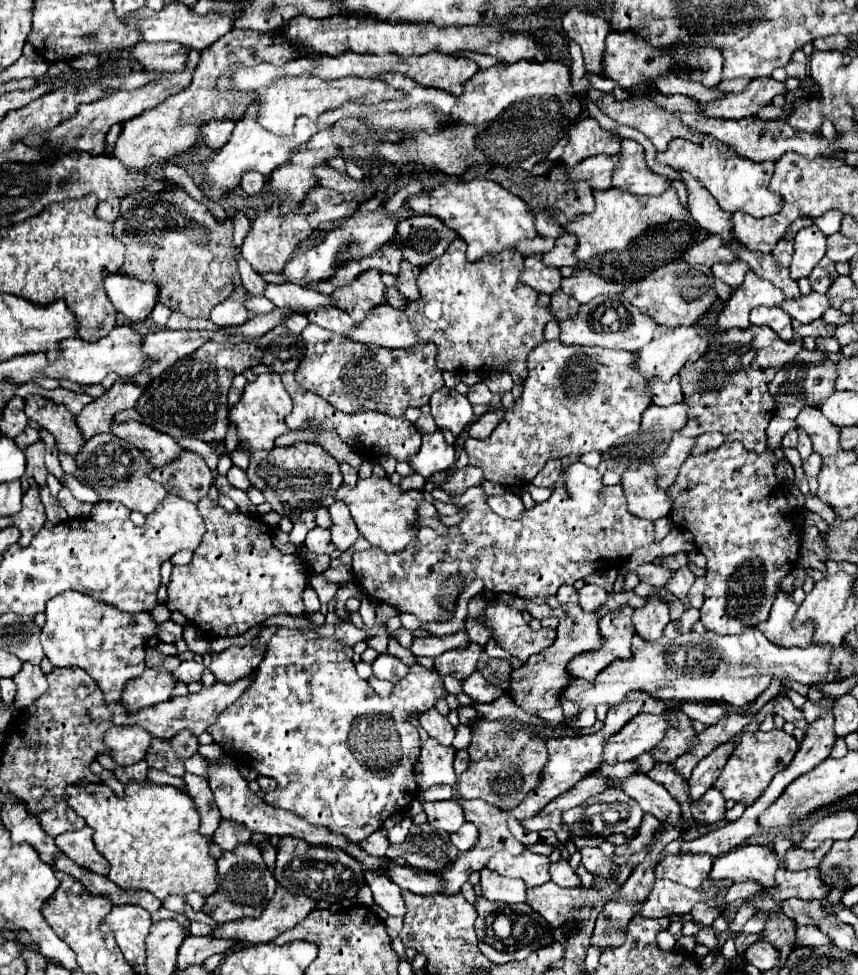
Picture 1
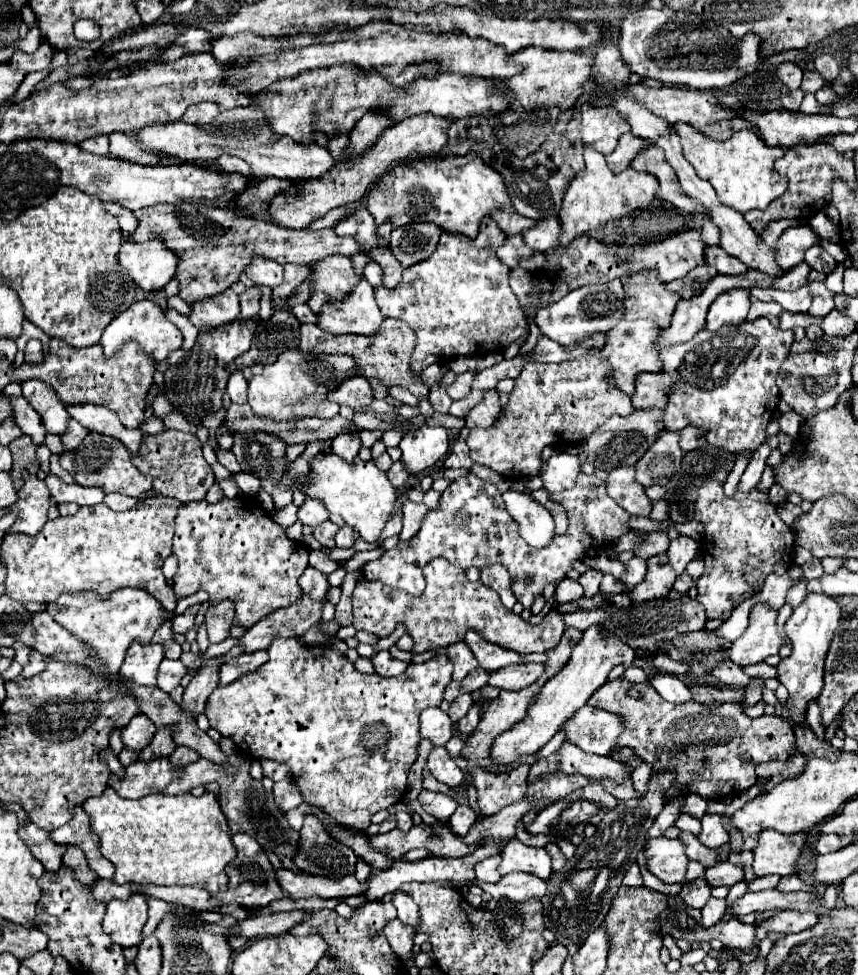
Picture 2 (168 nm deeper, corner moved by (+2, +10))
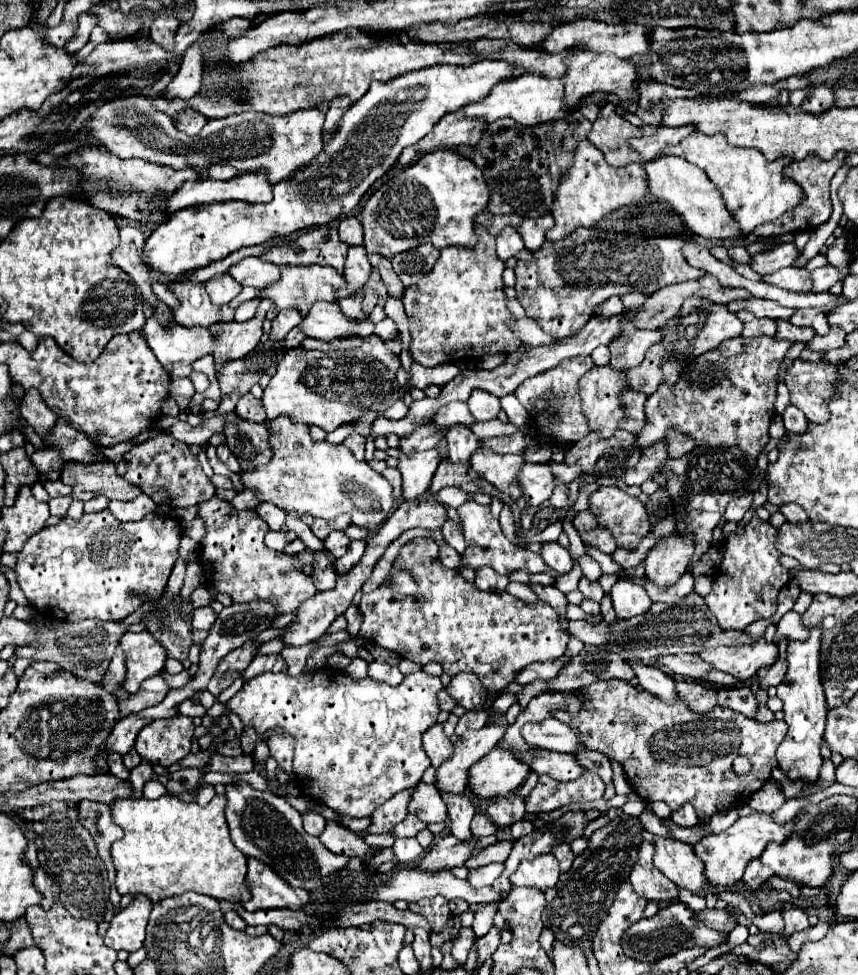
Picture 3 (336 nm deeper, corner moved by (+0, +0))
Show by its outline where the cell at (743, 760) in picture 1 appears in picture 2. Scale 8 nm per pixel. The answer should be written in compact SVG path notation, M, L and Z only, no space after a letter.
M625 679L607 681L603 687L599 687L593 693L593 697L587 703L591 707L599 707L611 713L623 713L623 717L627 717L627 729L623 729L623 733L619 735L619 745L633 749L633 753L641 757L645 763L651 763L653 769L665 769L667 765L675 767L679 773L679 777L675 779L675 785L679 785L679 781L683 781L683 777L687 777L691 769L699 769L699 781L695 781L695 789L691 789L691 793L699 793L707 799L723 799L723 797L739 795L739 791L745 791L757 783L757 775L755 775L757 765L773 761L773 759L785 761L795 751L793 729L783 717L763 715L759 719L751 719L743 713L743 709L739 709L739 703L689 701L683 705L675 705L675 703L661 699L661 695L651 685L641 685L641 683L637 689L641 691L643 697L631 699L623 693L623 689L629 689L629 687L631 683Z

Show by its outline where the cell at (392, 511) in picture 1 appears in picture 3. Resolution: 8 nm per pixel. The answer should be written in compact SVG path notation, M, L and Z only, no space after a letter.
M281 415L273 421L269 421L269 433L271 433L269 445L273 449L271 461L267 465L261 465L255 469L239 471L243 485L247 489L255 489L259 501L269 501L269 503L277 505L279 509L283 509L285 513L295 511L299 517L309 513L313 517L333 519L341 513L349 513L355 525L365 527L371 533L375 533L381 527L381 523L385 523L385 519L389 519L391 509L393 509L393 495L391 495L389 481L383 475L379 475L377 471L373 471L365 461L357 461L345 445L331 445L327 441L313 441L309 425L293 423L287 415Z

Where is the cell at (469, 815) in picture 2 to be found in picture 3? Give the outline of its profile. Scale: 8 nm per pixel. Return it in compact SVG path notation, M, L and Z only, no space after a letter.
M477 813L471 821L471 831L475 837L483 837L483 835L495 835L497 833L497 825L485 815L485 813Z

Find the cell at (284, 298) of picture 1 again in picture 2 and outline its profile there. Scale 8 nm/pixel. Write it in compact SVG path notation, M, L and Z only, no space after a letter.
M255 257L245 273L255 285L267 285L273 289L283 283L283 267L277 261L267 261L263 257Z

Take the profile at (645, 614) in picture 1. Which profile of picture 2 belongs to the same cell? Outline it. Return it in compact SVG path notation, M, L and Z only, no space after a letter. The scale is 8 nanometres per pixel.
M667 555L663 557L651 557L647 559L647 577L633 587L633 591L629 593L631 603L633 605L641 605L653 599L665 599L669 595L669 591L673 589L675 583L675 571L669 567Z

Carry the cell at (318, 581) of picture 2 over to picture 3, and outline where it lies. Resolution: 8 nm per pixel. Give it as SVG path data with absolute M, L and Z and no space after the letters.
M327 565L327 567L315 567L311 577L313 577L313 583L315 583L317 591L325 591L325 589L333 587L333 583L337 581L337 573L333 571L331 565Z

